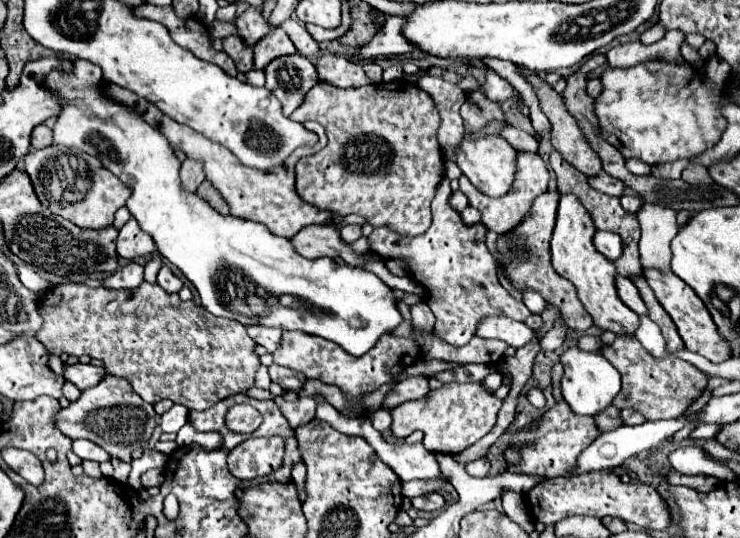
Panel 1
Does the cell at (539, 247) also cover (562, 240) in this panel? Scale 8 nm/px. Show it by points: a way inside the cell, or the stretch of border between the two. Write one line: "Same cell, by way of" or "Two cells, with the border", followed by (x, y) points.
Two cells, with the border (561, 194), (556, 222), (550, 241), (552, 265), (559, 276), (573, 283), (577, 291), (577, 298), (579, 298), (585, 310), (591, 315)

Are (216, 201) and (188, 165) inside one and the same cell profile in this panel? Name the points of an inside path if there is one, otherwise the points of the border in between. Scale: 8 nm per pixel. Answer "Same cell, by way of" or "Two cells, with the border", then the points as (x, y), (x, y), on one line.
Two cells, with the border (197, 191), (197, 188), (201, 185), (201, 182), (204, 182), (206, 179)

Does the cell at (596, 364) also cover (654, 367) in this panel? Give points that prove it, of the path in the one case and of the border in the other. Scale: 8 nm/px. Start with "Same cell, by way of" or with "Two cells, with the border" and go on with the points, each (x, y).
Two cells, with the border (602, 354), (615, 367), (615, 370), (617, 370), (617, 372), (620, 374), (622, 382), (621, 391), (613, 400), (612, 405)

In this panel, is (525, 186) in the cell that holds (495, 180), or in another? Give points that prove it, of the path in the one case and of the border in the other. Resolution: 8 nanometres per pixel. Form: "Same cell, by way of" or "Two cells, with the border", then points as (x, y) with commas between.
Two cells, with the border (463, 175), (485, 196), (490, 196), (491, 198), (505, 197), (512, 190), (513, 182), (516, 181), (518, 152)

